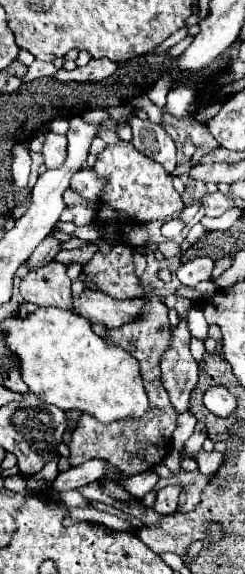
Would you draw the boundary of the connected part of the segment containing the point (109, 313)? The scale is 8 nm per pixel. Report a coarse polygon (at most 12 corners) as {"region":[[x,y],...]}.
{"region":[[84,290],[74,312],[106,328],[142,316],[144,300]]}

